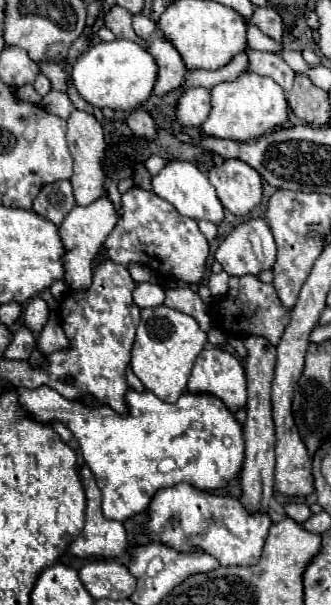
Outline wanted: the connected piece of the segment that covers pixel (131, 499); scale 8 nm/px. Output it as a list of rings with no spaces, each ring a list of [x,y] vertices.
[[[47,385],[17,389],[17,393],[21,407],[33,419],[41,423],[57,419],[73,431],[101,489],[107,519],[125,521],[145,511],[159,487],[171,487],[179,481],[187,481],[201,491],[221,489],[243,465],[241,425],[223,401],[213,395],[183,393],[177,403],[165,403],[151,391],[137,393],[129,389],[129,415],[121,417],[109,407],[87,407],[81,401],[69,401]]]

